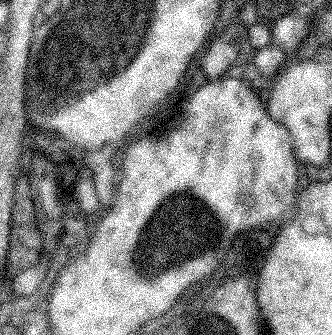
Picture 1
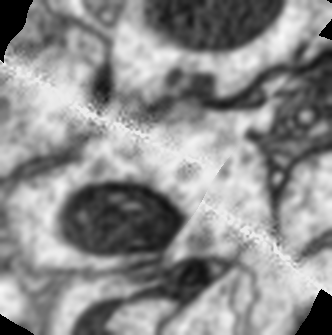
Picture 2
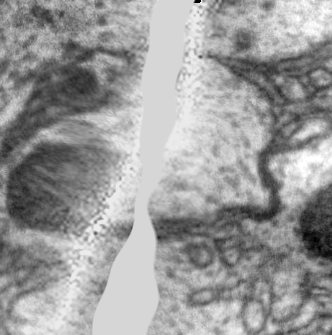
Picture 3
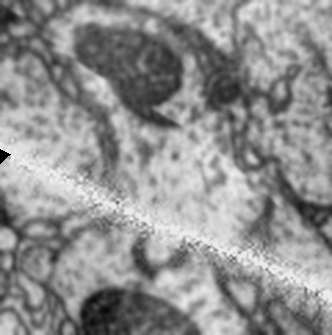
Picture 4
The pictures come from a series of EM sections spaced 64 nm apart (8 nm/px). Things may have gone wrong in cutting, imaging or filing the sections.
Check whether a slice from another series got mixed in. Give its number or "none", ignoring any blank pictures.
none

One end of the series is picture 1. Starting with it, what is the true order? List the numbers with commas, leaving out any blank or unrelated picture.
1, 2, 4, 3

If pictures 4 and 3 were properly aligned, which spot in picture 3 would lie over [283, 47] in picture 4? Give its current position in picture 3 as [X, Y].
[13, 23]

